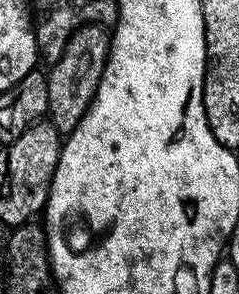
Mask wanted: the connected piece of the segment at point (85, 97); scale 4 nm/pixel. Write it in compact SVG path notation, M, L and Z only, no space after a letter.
M104 25L80 26L69 38L69 43L63 48L63 56L59 56L59 60L48 67L49 113L47 118L62 136L70 134L79 124L81 117L87 112L87 108L99 88L103 68L109 59L110 41L110 31Z

